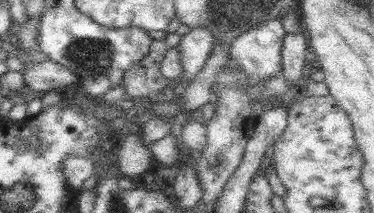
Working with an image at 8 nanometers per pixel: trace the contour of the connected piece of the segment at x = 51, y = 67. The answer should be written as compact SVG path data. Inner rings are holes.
M49 60L28 65L23 70L23 75L25 84L40 98L48 91L63 90L66 85L81 81L73 70Z

